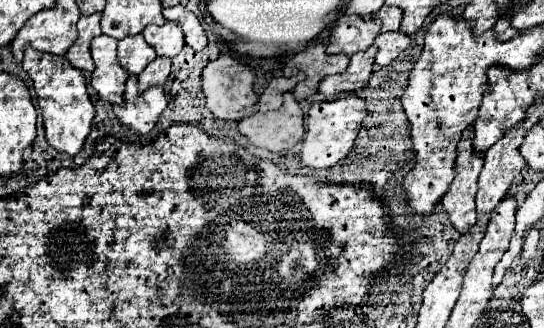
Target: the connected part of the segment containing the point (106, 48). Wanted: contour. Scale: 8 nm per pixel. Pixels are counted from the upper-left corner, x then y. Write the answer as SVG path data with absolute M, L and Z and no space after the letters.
M100 35L90 45L92 59L96 63L90 83L94 91L112 105L124 103L124 83L128 79L128 73L120 67L116 57L116 43L118 41L108 35Z

